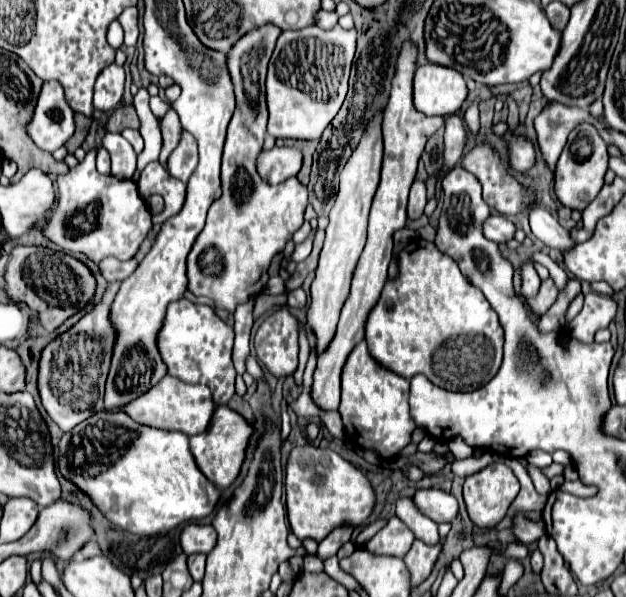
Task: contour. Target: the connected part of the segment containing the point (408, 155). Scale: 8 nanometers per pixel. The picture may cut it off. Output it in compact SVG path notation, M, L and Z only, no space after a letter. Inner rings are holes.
M405 40L401 46L401 52L395 62L395 76L391 82L391 98L385 108L383 116L383 140L385 140L385 156L383 156L383 170L381 170L381 182L377 188L377 194L373 198L371 206L371 216L369 216L369 228L367 228L367 244L365 250L359 258L353 284L351 284L351 294L341 310L337 334L333 342L329 344L329 350L319 356L317 368L313 374L313 384L311 384L311 398L313 402L323 410L337 410L339 408L339 376L341 368L353 350L357 342L365 338L365 322L369 318L369 310L377 304L381 290L387 282L387 266L391 262L391 250L393 250L393 234L401 230L407 222L407 194L409 188L415 180L417 172L417 162L425 150L427 140L443 126L443 118L439 116L427 116L419 112L413 104L413 76L417 68L417 46L411 40Z

